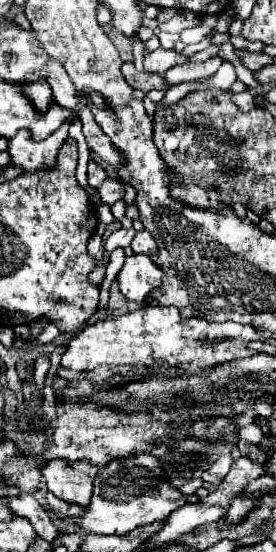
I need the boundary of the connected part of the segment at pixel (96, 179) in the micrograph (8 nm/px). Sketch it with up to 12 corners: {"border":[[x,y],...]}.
{"border":[[88,161],[88,185],[98,189],[106,177],[98,163]]}

